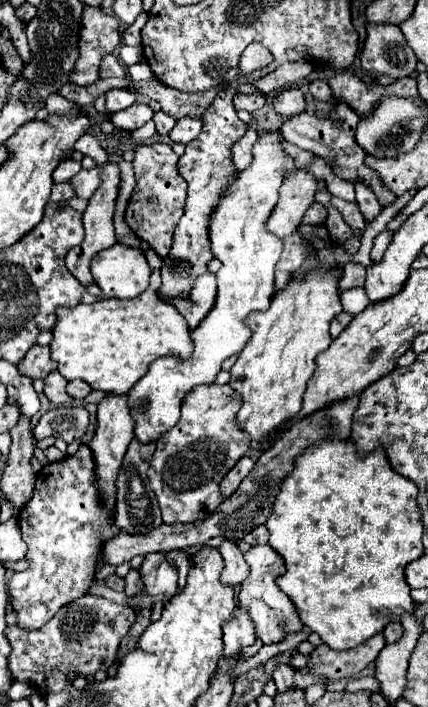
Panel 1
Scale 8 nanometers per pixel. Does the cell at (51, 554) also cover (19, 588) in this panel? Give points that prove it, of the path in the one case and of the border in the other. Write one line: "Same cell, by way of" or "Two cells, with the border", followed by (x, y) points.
Same cell, by way of (38, 570), (22, 582)

